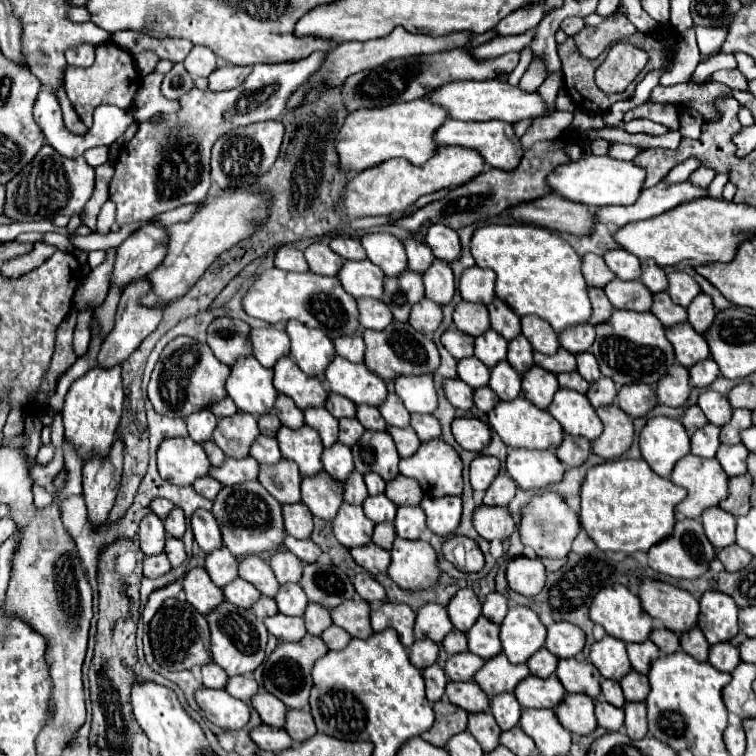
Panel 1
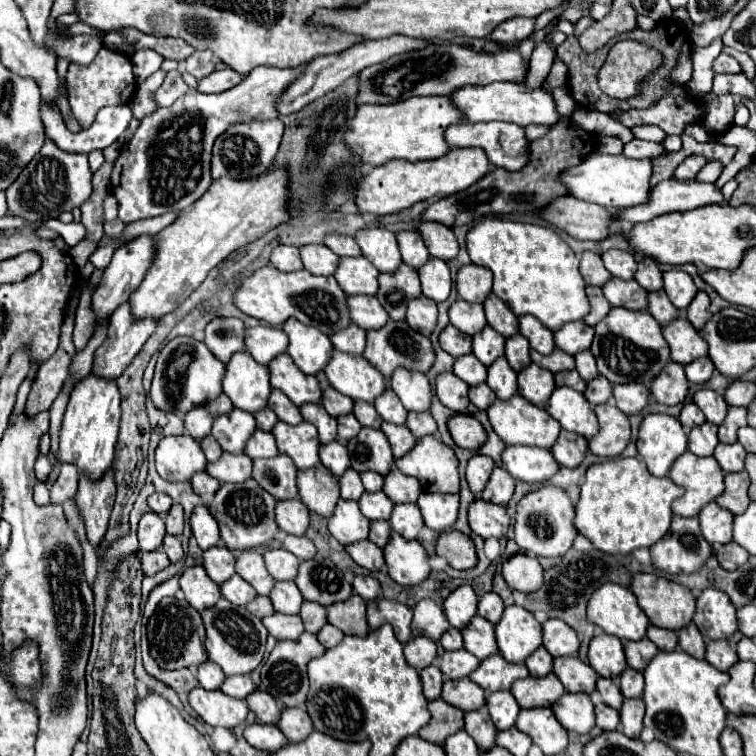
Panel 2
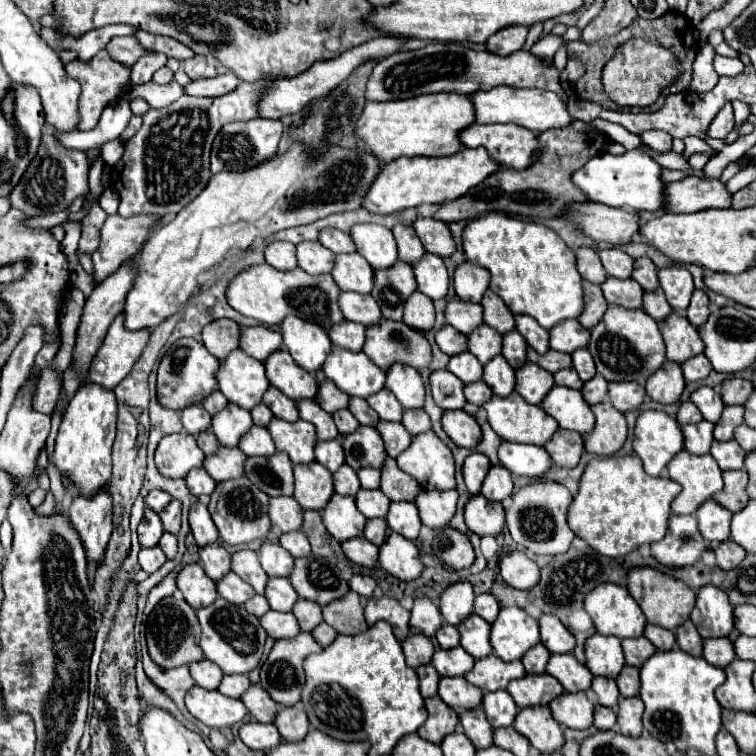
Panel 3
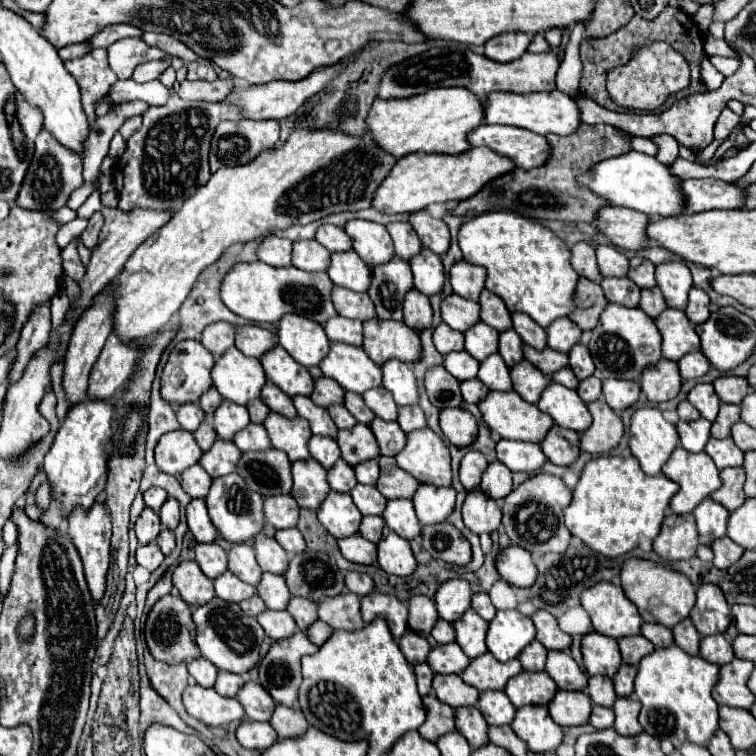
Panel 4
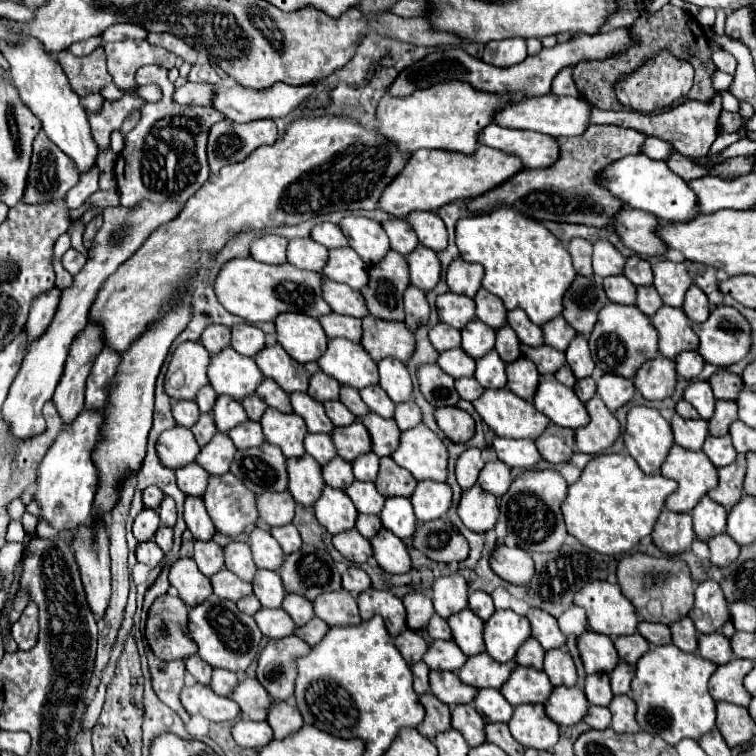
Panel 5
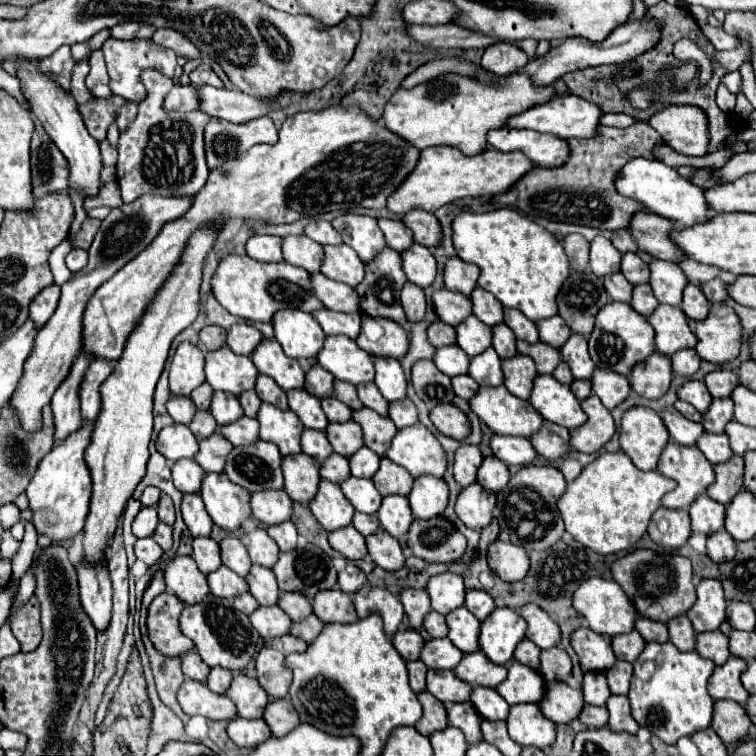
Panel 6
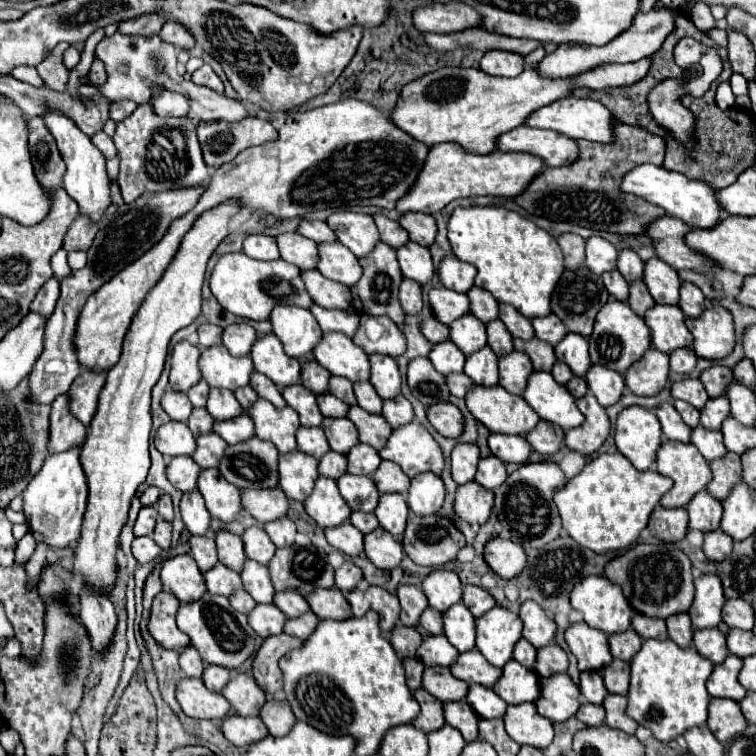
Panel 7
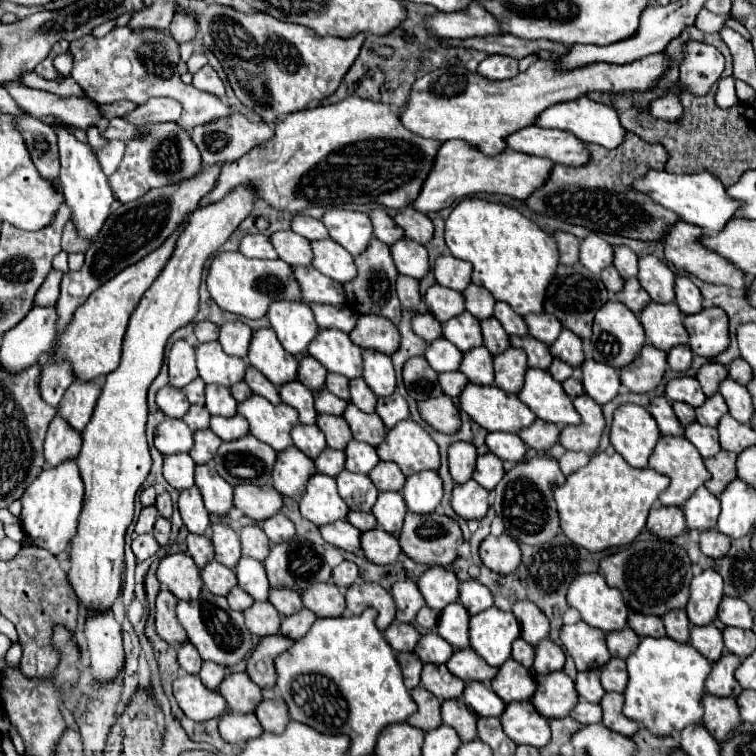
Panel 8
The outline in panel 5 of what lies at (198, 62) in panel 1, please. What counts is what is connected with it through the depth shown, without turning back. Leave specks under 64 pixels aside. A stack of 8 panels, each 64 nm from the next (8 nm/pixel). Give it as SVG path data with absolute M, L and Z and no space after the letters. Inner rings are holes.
M206 62L206 64L194 64L190 74L188 74L190 82L210 82L210 84L218 84L220 76L216 74L216 70Z

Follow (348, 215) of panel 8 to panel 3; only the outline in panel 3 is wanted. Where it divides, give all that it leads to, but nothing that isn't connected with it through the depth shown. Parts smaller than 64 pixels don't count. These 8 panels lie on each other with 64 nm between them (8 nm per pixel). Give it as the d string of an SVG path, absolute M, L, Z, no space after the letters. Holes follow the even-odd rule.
M356 224L350 230L358 254L362 254L374 270L386 270L398 260L394 236L378 224Z

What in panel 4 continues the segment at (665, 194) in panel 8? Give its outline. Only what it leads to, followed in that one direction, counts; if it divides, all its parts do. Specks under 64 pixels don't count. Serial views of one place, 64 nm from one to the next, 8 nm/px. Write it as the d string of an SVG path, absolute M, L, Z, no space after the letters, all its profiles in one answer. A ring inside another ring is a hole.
M626 152L590 166L586 174L578 176L582 186L590 188L594 194L604 198L610 206L624 206L644 214L676 216L684 212L684 196L680 190L680 180L676 180L668 168L654 156L642 152Z

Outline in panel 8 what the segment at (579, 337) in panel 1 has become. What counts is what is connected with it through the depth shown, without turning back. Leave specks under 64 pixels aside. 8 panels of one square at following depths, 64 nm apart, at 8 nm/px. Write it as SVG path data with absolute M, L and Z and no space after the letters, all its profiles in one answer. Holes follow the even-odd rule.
M528 314L524 316L532 338L544 342L544 344L554 344L558 334L562 332L562 324L558 322L558 318L554 318L552 314Z

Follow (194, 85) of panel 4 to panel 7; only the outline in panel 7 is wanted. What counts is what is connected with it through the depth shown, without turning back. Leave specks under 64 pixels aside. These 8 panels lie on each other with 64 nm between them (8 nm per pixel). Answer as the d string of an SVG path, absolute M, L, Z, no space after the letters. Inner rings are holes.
M164 92L156 102L154 102L154 112L160 116L186 116L188 102L182 98L182 94L174 92Z

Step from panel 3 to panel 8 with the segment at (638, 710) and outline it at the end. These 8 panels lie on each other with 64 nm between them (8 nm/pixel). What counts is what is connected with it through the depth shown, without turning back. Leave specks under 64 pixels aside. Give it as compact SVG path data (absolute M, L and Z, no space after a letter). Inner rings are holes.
M608 692L604 694L604 698L600 700L600 706L604 710L604 726L620 732L624 736L634 736L638 730L638 722L626 718L622 714L622 694L616 692Z

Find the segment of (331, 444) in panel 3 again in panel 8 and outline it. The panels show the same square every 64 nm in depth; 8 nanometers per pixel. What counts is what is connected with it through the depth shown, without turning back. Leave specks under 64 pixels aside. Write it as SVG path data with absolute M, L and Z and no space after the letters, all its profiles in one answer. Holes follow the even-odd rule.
M298 424L292 430L292 438L294 438L294 446L310 458L318 458L318 454L326 448L326 438L322 430L318 430L318 426Z

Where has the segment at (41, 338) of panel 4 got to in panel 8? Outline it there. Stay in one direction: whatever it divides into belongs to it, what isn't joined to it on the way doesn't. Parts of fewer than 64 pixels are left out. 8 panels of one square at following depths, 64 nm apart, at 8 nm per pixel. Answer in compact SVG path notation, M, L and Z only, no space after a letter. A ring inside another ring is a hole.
M52 270L44 280L44 284L40 286L34 298L34 306L56 306L56 300L60 294L60 280L62 280L62 272Z

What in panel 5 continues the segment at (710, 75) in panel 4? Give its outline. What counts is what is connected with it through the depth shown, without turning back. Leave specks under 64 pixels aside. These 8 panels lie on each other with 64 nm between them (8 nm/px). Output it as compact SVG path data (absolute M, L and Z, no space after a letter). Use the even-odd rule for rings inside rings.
M720 70L712 72L712 86L714 86L714 90L726 90L730 86L728 82L732 82L732 76L722 74Z

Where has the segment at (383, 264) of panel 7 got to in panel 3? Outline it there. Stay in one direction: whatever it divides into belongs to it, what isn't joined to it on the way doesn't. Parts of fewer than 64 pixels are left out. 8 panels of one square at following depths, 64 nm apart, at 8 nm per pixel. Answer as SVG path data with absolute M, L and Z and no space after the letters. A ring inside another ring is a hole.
M396 262L388 270L376 270L376 284L372 298L378 302L384 318L402 320L402 306L406 298L418 290L414 270L406 262Z

